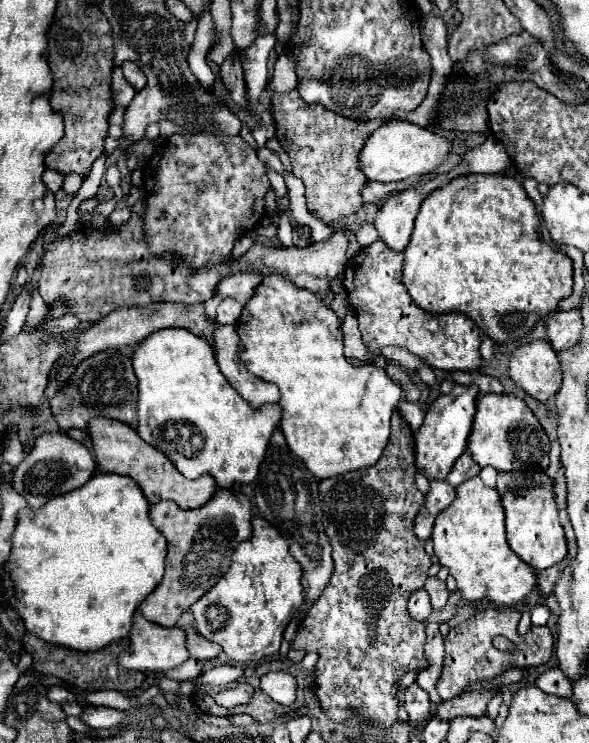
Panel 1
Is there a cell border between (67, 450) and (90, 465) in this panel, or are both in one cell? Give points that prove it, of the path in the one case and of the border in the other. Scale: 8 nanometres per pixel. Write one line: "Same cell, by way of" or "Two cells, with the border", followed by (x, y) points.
Same cell, by way of (79, 453)

